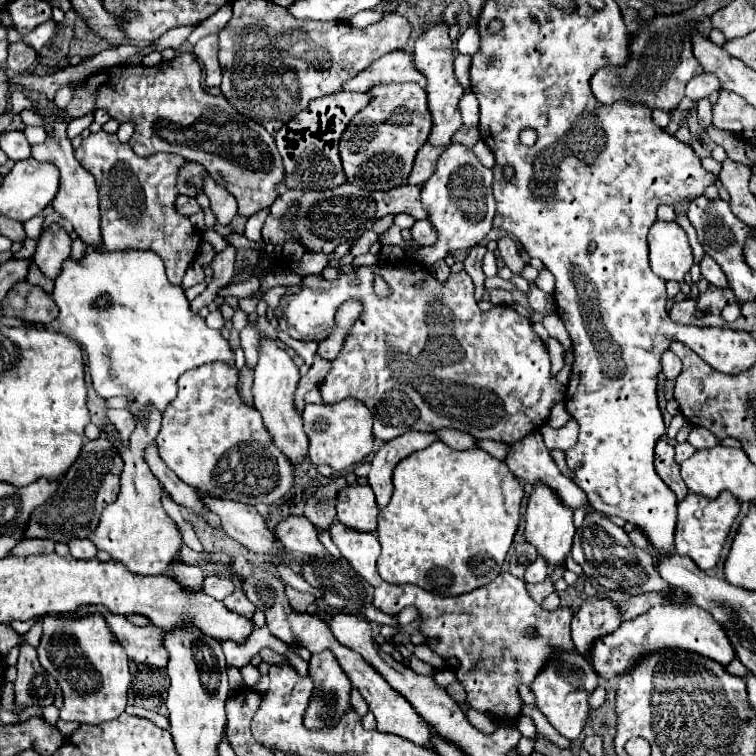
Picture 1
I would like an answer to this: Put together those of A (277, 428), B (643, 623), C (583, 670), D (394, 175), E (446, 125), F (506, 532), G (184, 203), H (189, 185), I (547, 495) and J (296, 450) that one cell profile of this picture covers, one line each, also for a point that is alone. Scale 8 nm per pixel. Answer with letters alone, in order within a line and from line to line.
A J
B
C
D
E
F
G
H
I

